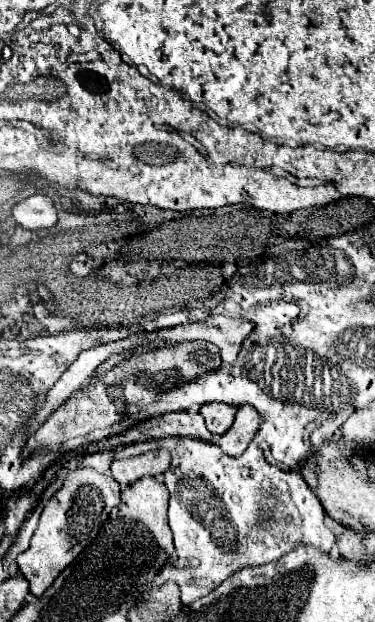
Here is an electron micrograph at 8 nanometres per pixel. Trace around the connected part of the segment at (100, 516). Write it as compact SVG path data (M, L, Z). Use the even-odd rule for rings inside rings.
M82 467L76 471L70 471L64 479L62 489L46 503L38 529L30 541L30 549L20 553L16 557L16 563L22 571L22 575L30 583L30 593L34 597L40 597L52 581L96 539L100 533L100 527L108 521L108 515L112 507L120 505L120 485L110 477L96 469Z

